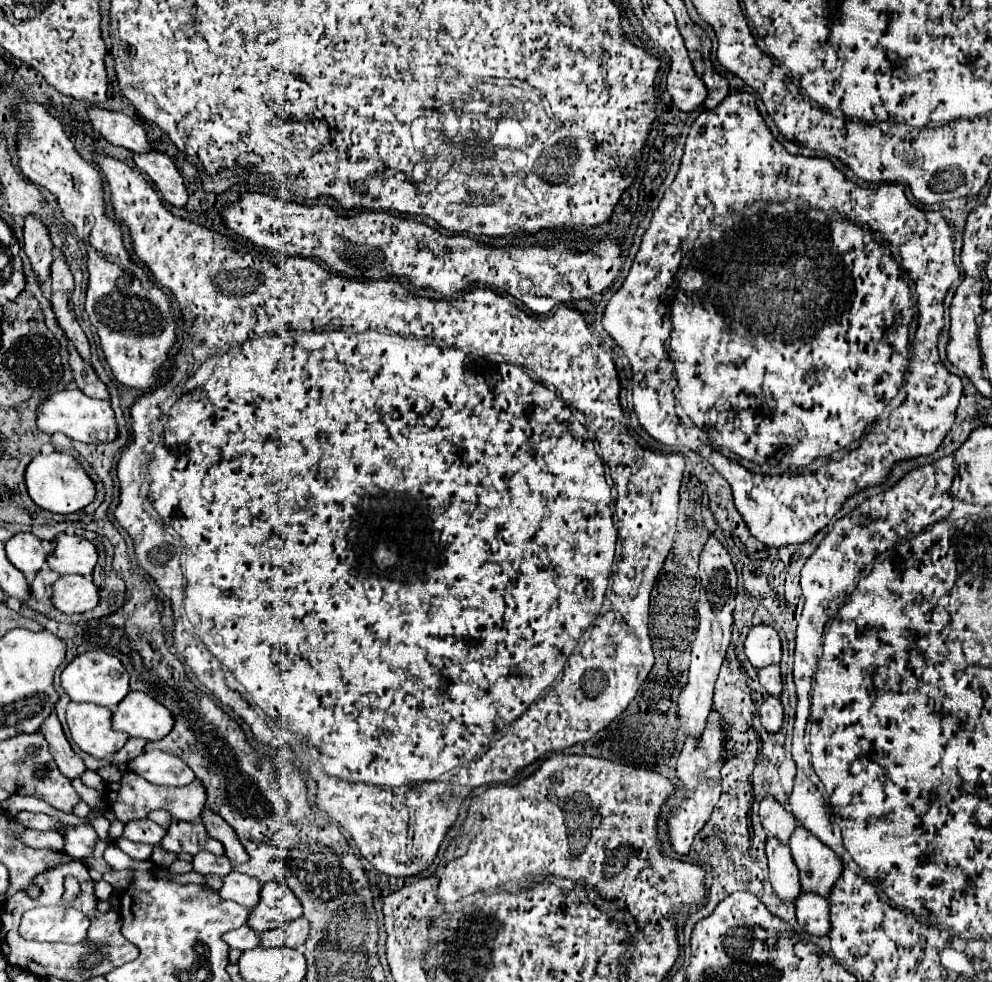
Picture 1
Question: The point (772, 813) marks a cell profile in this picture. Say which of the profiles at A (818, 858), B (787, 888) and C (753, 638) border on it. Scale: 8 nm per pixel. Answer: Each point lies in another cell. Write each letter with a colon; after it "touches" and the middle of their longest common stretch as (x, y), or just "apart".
A: touches (793, 833)
B: touches (777, 841)
C: apart

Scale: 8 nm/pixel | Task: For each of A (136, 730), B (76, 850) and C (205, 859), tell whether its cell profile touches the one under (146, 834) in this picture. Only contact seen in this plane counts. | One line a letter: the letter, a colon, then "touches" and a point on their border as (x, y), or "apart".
A: apart
B: apart
C: apart

